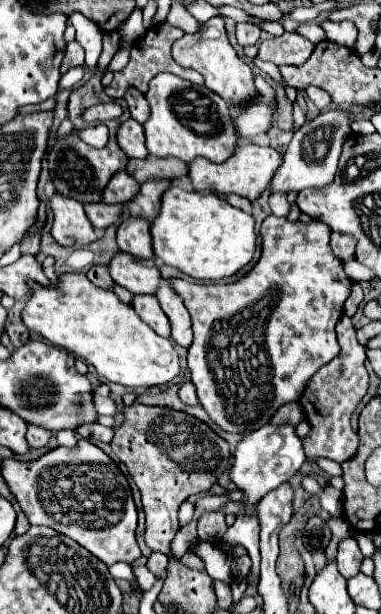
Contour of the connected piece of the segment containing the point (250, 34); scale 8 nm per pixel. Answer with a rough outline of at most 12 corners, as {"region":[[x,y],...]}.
{"region":[[250,22],[236,24],[240,46],[258,44],[260,28]]}

